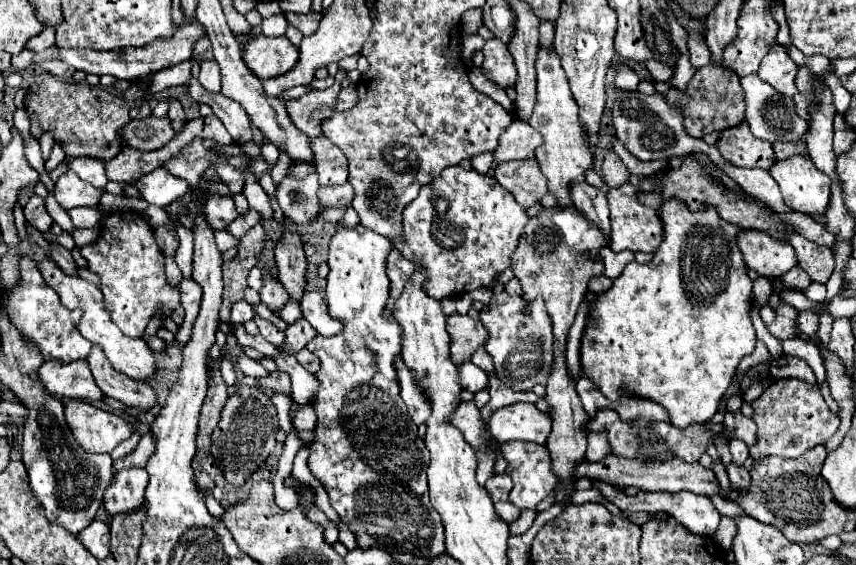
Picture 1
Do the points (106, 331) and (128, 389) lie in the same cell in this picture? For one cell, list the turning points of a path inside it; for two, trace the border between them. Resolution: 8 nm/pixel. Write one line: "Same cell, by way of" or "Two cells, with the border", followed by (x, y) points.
Two cells, with the border (93, 344), (101, 347), (101, 350), (104, 351), (108, 361), (116, 371), (121, 371), (135, 380), (141, 380)

